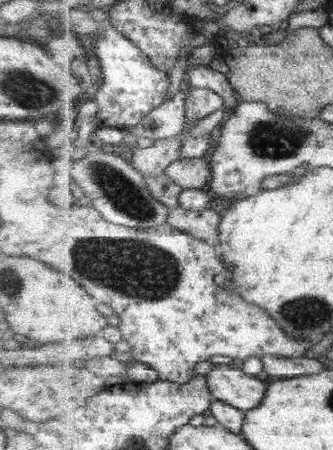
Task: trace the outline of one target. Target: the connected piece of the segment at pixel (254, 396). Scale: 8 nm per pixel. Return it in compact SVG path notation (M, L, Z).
M234 363L213 365L205 378L215 399L245 412L257 409L266 399L267 382L248 375L248 372L235 367Z

